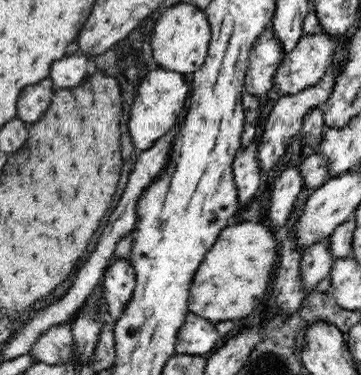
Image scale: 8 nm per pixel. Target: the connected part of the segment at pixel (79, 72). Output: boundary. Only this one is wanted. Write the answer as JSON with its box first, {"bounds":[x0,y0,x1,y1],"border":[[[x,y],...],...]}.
{"bounds":[49,54,92,89],"border":[[[84,54],[78,56],[66,56],[62,60],[58,60],[56,64],[50,67],[49,77],[55,89],[60,88],[78,88],[78,86],[86,80],[92,71],[91,64],[87,56]]]}

